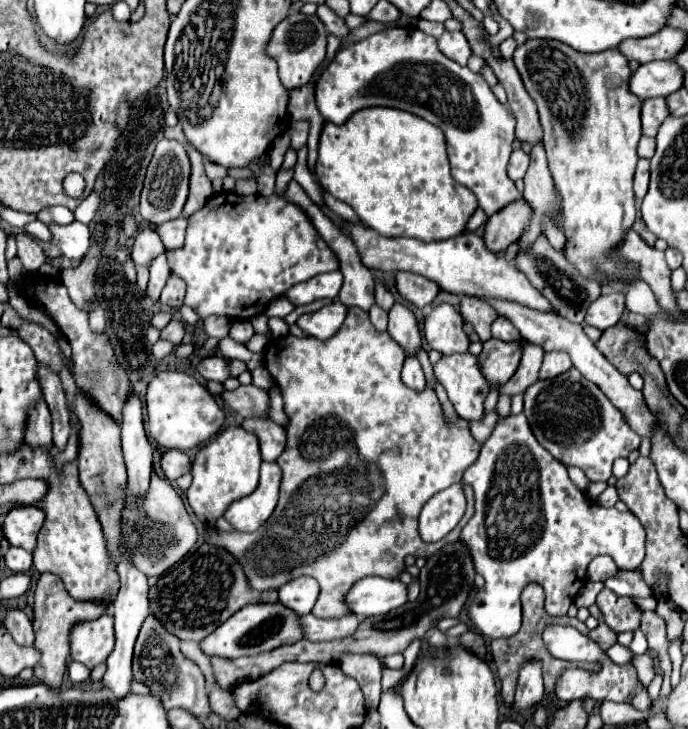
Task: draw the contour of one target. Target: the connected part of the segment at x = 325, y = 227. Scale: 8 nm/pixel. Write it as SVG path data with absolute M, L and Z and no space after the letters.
M294 179L288 183L286 191L282 193L282 199L286 199L288 203L294 203L294 205L300 205L304 209L304 213L308 215L308 219L312 221L312 225L316 227L316 231L320 233L320 237L336 253L336 257L340 261L340 273L344 275L344 285L342 285L342 289L338 293L338 301L344 303L346 307L360 307L360 309L366 309L368 311L372 307L372 303L374 303L374 277L372 277L372 271L362 263L362 259L360 259L360 255L356 251L356 245L354 245L352 237L348 233L344 233L340 227L336 227L332 223L332 219L316 203L310 201L310 197L304 193L304 189Z

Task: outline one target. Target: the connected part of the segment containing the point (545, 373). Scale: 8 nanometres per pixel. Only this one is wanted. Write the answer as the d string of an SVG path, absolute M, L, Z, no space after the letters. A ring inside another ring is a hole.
M560 351L546 353L544 363L540 367L540 379L554 379L556 375L562 375L570 367L572 367L572 363L570 363L566 353L560 353Z

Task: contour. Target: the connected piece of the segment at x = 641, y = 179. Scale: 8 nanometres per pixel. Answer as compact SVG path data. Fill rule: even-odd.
M639 158L634 175L634 195L636 199L642 199L648 191L648 179L650 179L650 160Z

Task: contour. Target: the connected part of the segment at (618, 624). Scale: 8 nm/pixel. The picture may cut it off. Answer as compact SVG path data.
M602 589L596 597L596 605L600 607L606 625L614 633L636 631L640 627L642 609L630 597L620 597L610 589Z

